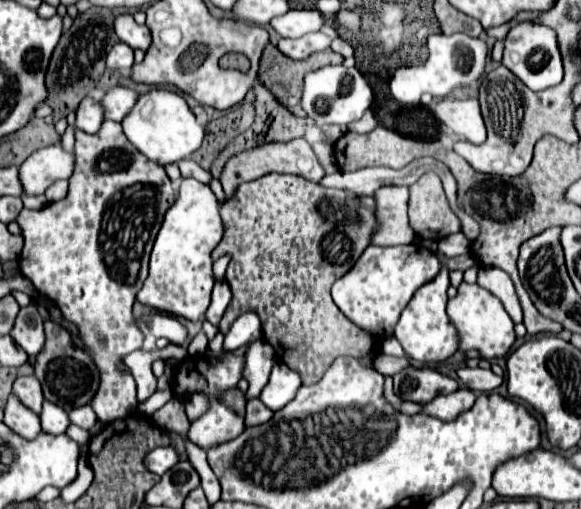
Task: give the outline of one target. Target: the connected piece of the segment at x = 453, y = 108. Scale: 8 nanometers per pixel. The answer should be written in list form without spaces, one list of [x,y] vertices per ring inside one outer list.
[[[444,98],[436,104],[434,112],[450,130],[454,130],[464,140],[472,144],[482,144],[486,140],[486,126],[476,98]]]

